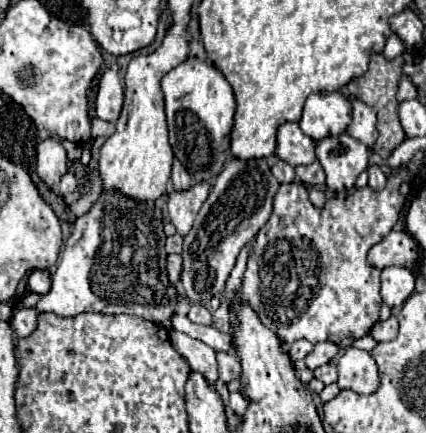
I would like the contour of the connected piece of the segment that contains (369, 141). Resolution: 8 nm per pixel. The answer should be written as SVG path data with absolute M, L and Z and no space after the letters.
M352 98L352 122L348 126L348 134L360 140L368 150L374 148L376 138L378 138L376 112L356 98Z

